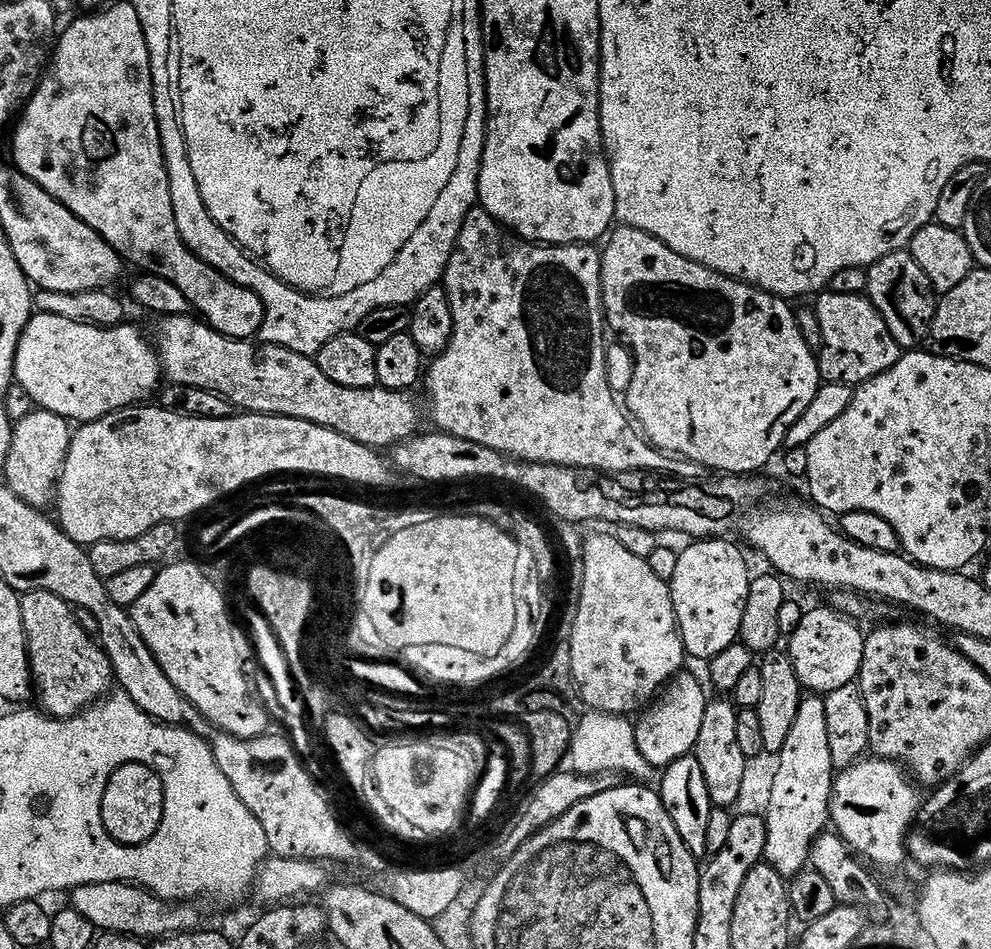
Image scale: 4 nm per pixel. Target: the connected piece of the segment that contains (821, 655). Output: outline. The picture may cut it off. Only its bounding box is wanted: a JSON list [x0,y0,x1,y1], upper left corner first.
[786,608,865,694]

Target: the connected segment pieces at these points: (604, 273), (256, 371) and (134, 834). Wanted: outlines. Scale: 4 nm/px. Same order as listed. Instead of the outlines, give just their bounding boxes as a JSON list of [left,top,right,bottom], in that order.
[[600,230,822,474],[158,314,348,429],[100,764,164,846]]

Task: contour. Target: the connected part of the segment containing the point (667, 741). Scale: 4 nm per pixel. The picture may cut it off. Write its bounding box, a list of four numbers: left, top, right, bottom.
[634,670,710,769]

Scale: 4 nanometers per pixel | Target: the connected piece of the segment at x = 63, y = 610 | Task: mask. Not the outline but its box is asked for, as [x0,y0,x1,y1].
[20,588,114,718]

